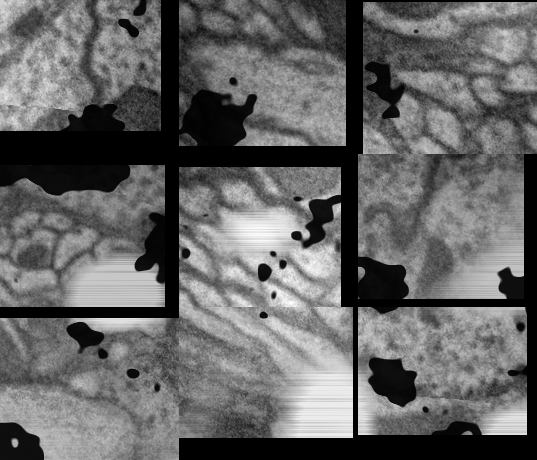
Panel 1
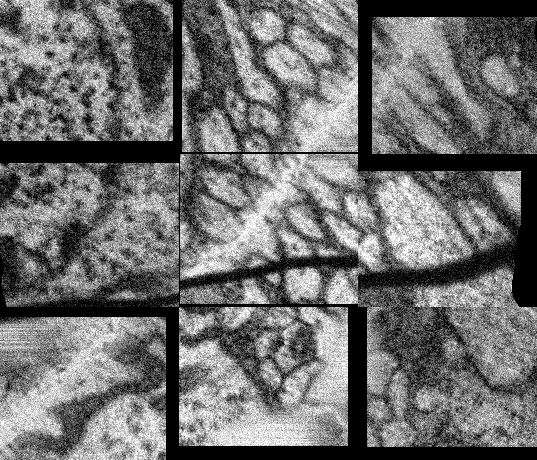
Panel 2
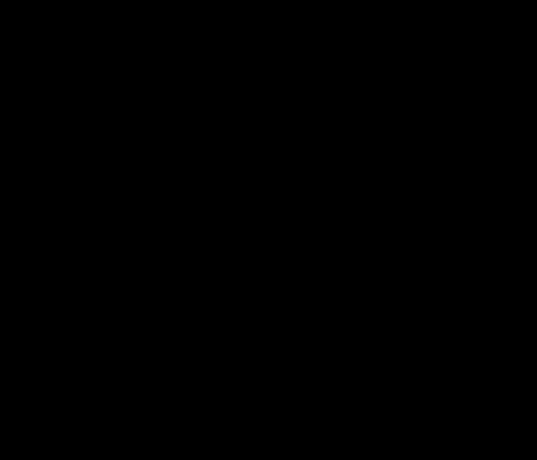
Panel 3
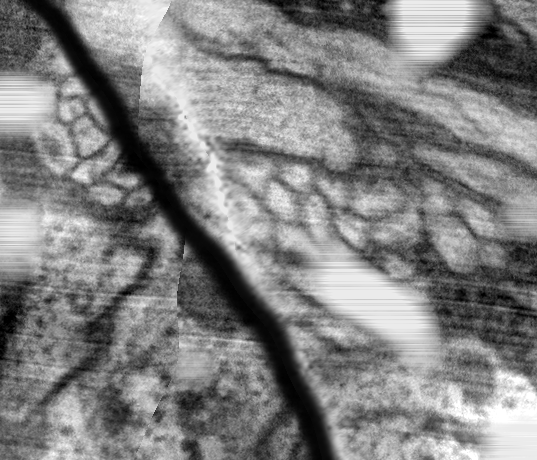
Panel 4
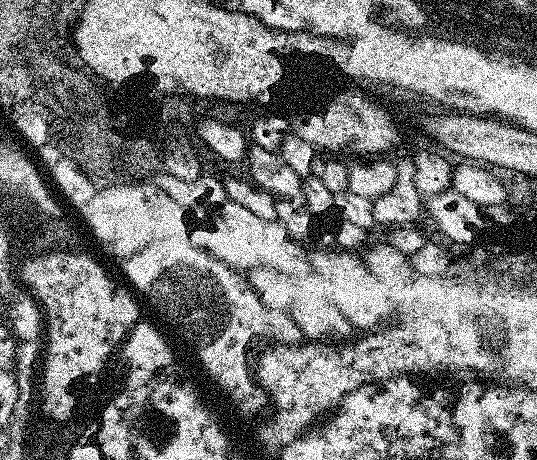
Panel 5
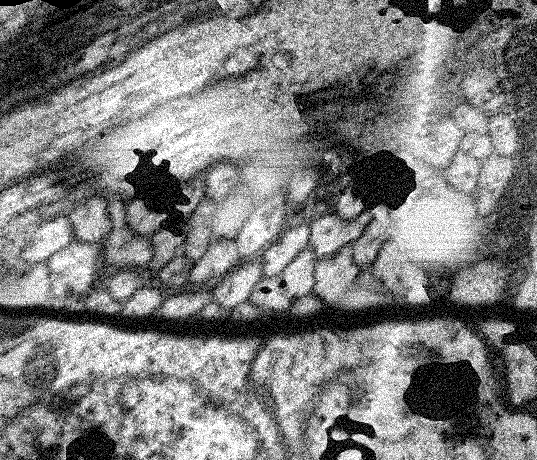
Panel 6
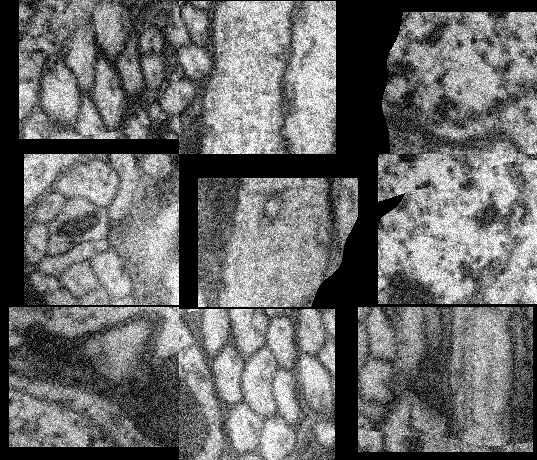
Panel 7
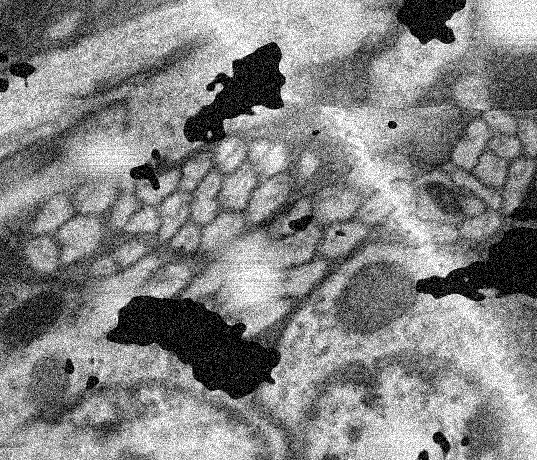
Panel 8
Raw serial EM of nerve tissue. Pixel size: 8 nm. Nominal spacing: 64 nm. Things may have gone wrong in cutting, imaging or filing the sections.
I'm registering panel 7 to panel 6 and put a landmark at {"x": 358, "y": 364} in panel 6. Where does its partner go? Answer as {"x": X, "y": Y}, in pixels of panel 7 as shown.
{"x": 513, "y": 226}

